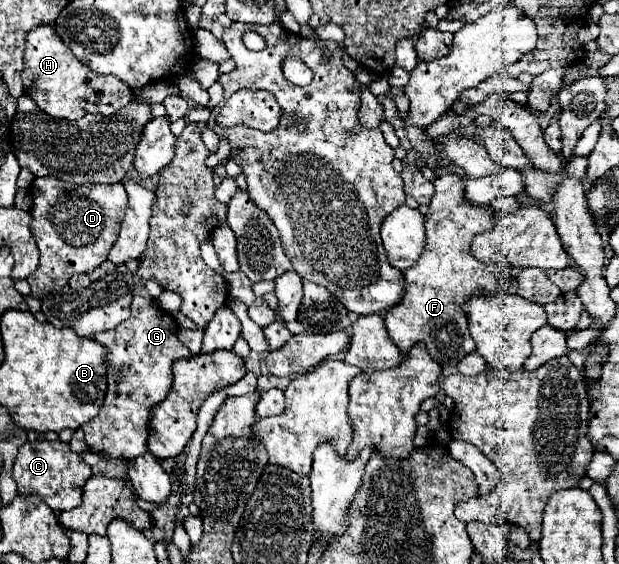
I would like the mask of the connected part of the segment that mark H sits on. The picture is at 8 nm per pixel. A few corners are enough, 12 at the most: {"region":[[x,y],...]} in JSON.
{"region":[[53,26],[26,36],[25,94],[53,118],[111,116],[133,102],[93,74]]}

